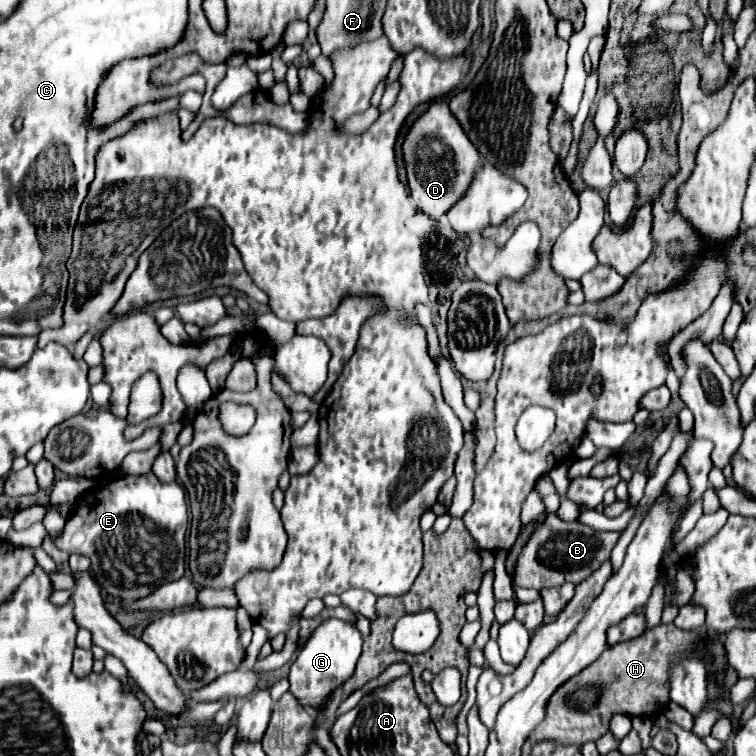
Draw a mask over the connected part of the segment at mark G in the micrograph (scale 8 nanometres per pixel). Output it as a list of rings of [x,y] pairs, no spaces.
[[[329,618],[321,626],[315,628],[315,632],[309,636],[305,646],[299,650],[297,660],[293,662],[291,672],[289,672],[291,694],[297,698],[297,702],[303,708],[311,710],[317,726],[329,724],[327,716],[323,716],[323,708],[327,700],[331,698],[333,690],[337,690],[343,682],[347,682],[353,676],[357,658],[361,654],[361,644],[363,644],[363,638],[355,626],[343,620]]]

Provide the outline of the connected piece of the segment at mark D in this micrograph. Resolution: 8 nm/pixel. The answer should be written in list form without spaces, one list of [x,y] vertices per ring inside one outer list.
[[[445,102],[431,104],[429,110],[413,124],[403,142],[403,156],[411,198],[431,218],[443,216],[453,204],[457,204],[465,196],[477,168],[481,168],[483,164],[477,148],[465,136],[463,128],[457,124]]]

